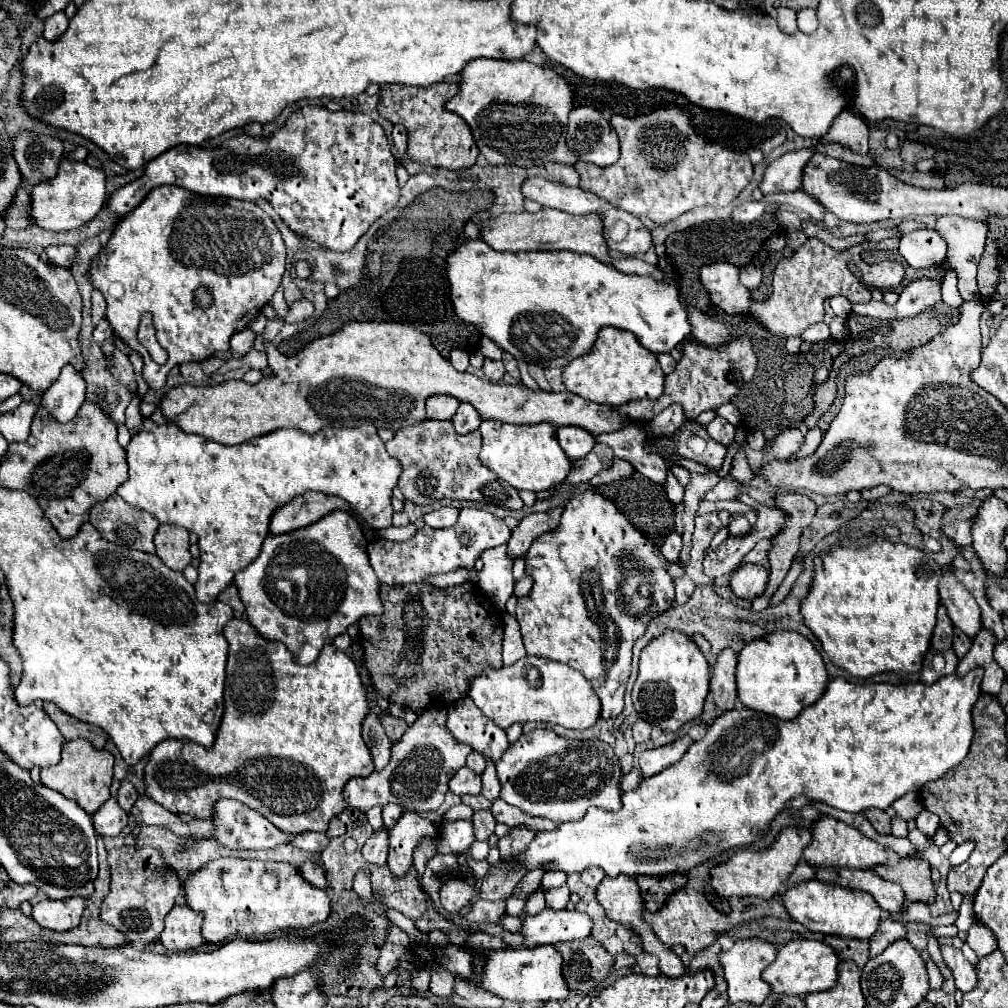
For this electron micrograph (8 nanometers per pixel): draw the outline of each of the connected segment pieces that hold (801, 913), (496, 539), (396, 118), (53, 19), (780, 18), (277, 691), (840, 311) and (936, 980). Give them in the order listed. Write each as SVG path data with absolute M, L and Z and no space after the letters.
M817 879L799 883L793 889L789 889L783 895L783 903L793 921L805 925L809 931L817 931L823 935L869 941L881 921L881 907L875 903L875 899L869 893L841 889L837 885L827 885Z
M461 509L459 521L447 529L433 529L423 525L415 537L409 541L387 541L387 539L373 539L367 545L367 553L371 559L371 567L375 569L377 577L385 585L405 585L405 583L423 583L429 573L449 573L459 567L469 571L469 581L477 583L479 575L475 571L475 561L479 559L481 551L503 545L511 537L509 527L505 521L489 511L483 509Z
M439 83L433 87L405 87L405 85L383 85L379 93L379 113L391 123L401 123L409 131L407 157L423 165L445 167L451 171L467 169L475 163L479 149L471 135L469 125L455 113L445 109L445 101L457 93L455 83Z
M59 11L59 13L51 15L51 17L47 17L47 19L45 19L45 31L43 31L43 37L45 37L47 41L57 41L57 39L65 33L67 23L69 23L69 19L65 17L63 11Z
M777 7L777 23L785 33L795 33L797 31L797 13L789 7Z
M231 619L225 629L223 635L229 643L229 659L227 659L227 681L225 681L225 715L221 721L221 727L217 731L217 739L213 743L211 749L205 749L193 741L183 741L183 739L167 739L165 743L159 743L153 753L149 755L147 767L145 767L145 785L147 785L147 797L151 797L153 801L157 801L159 805L163 805L167 811L171 813L187 813L195 819L209 819L213 817L213 805L227 797L227 799L237 799L243 805L247 805L253 811L259 811L261 815L265 815L277 829L281 829L283 833L303 833L303 831L327 831L329 821L343 813L347 809L345 799L343 799L343 787L351 777L367 777L373 773L375 765L369 753L369 747L363 741L361 735L361 725L369 713L369 703L367 703L367 689L363 687L361 679L359 679L359 671L355 661L339 651L335 645L325 645L319 659L311 665L297 665L297 661L293 661L293 653L281 643L281 641L269 641L267 637L263 637L257 629L253 629L253 625L249 625L249 621L245 619Z
M843 296L832 297L830 306L835 315L843 319L847 319L852 312L852 303Z
M927 961L925 965L927 965L927 973L929 973L929 981L931 981L931 989L939 989L941 983L943 983L943 977L941 977L939 969L935 967L933 961Z

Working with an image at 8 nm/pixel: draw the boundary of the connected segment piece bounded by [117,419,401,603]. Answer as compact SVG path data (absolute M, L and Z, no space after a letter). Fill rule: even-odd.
M145 419L143 429L127 445L129 479L117 489L117 493L133 507L153 513L161 523L183 525L187 531L199 535L201 565L199 579L195 583L197 599L201 603L213 603L217 595L233 583L239 569L245 569L249 561L261 551L263 539L269 533L271 515L289 503L293 497L305 491L323 491L345 499L373 529L385 529L391 525L391 495L401 475L401 463L385 451L385 443L379 439L373 423L359 427L325 427L319 433L303 433L299 429L279 429L265 437L257 437L241 445L221 445L217 441L189 435L175 425L153 425Z

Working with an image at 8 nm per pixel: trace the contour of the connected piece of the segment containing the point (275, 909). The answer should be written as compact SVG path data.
M215 859L209 865L201 867L195 875L185 881L185 899L187 905L203 913L203 927L201 933L207 943L223 945L227 939L243 937L253 939L257 935L269 935L283 929L307 929L315 923L321 923L331 913L331 899L327 891L317 889L297 873L295 865L289 863L263 863L263 861L247 861L247 859Z

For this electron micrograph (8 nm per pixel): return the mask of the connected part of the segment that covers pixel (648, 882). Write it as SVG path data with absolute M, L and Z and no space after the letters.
M669 875L669 877L637 877L637 885L641 885L641 895L645 897L645 909L655 913L659 911L667 899L681 887L685 887L685 875Z

